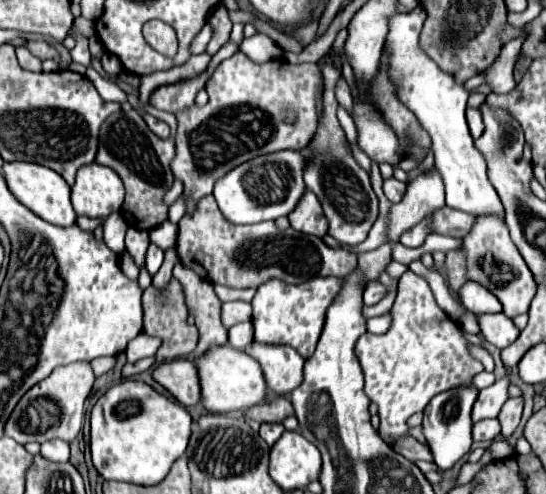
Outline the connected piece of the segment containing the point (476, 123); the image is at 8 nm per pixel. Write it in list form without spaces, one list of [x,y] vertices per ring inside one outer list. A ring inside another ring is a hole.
[[[467,107],[467,125],[469,125],[471,137],[479,139],[481,133],[483,133],[483,119],[481,119],[481,111],[479,109]]]

